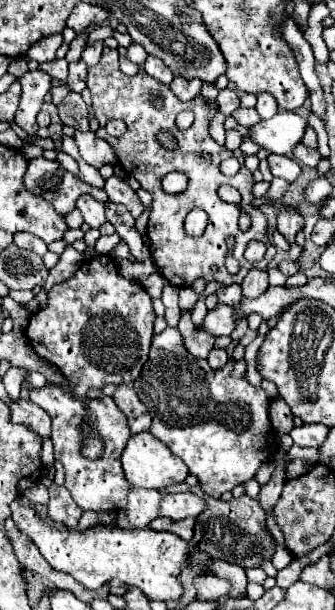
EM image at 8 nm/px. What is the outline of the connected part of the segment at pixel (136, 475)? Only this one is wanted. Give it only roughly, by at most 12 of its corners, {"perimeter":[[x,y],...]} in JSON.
{"perimeter":[[149,432],[133,434],[121,464],[131,486],[161,490],[189,470]]}

